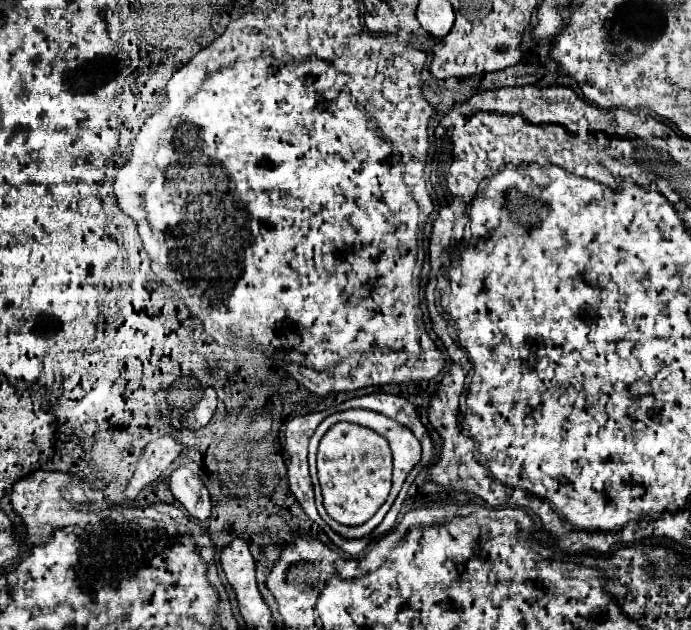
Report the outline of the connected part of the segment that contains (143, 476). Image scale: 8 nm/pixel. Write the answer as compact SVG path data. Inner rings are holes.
M160 437L146 445L144 455L140 457L140 463L128 483L126 497L134 499L138 491L150 483L154 483L172 463L174 459L184 451L184 445L178 443L174 437Z

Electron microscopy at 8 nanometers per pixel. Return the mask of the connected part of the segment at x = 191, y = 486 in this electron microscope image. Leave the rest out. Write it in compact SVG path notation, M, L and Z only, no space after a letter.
M186 467L174 469L170 473L170 489L174 497L186 507L190 517L200 521L206 521L210 517L212 503L210 503L208 489L194 471Z

